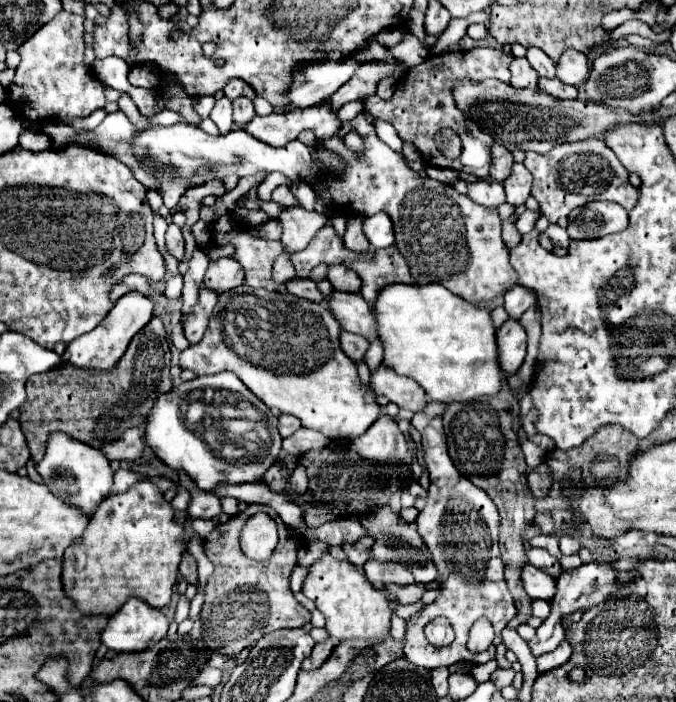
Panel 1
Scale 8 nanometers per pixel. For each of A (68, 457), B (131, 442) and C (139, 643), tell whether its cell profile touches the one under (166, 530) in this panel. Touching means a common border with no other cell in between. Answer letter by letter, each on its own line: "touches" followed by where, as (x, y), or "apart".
A: touches (99, 505)
B: apart
C: touches (140, 599)

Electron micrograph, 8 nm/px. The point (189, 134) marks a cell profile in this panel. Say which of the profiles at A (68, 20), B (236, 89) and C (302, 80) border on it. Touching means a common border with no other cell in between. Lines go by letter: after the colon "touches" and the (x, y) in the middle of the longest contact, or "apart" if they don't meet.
A: touches (59, 121)
B: apart
C: apart

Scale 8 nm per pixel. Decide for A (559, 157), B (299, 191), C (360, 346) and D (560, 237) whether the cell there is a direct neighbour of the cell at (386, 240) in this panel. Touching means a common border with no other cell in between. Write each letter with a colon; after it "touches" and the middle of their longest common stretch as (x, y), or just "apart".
A: apart
B: apart
C: apart
D: apart

